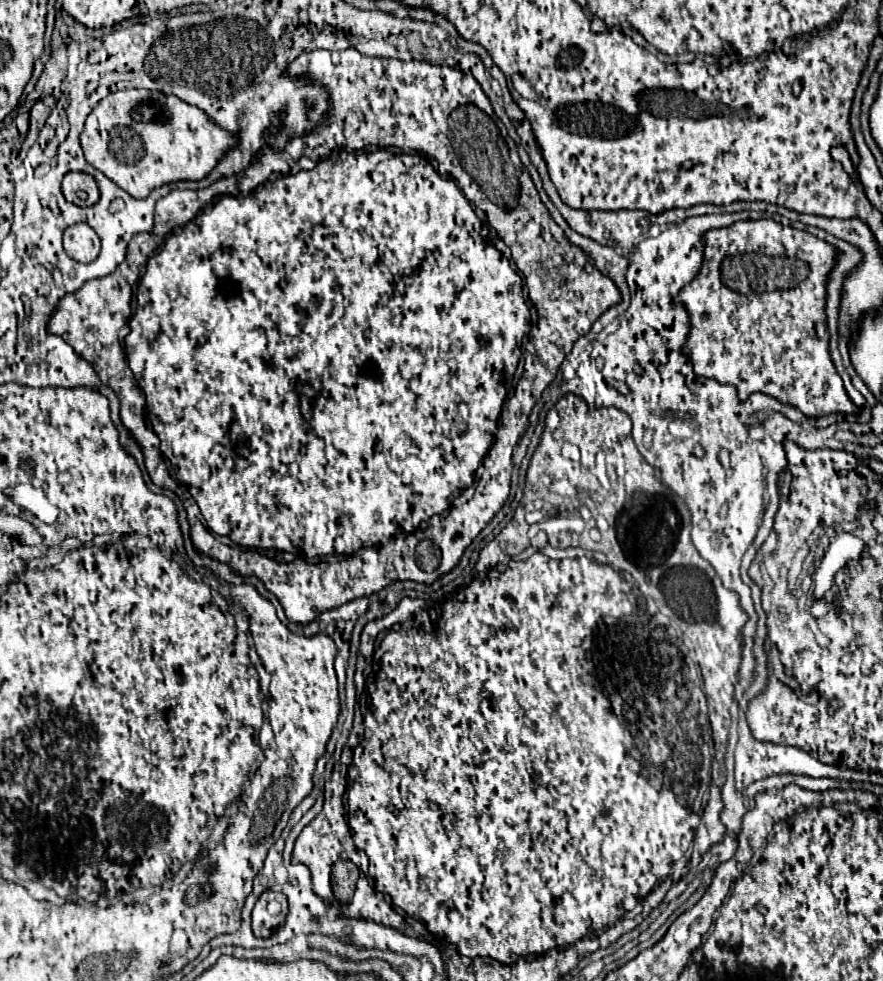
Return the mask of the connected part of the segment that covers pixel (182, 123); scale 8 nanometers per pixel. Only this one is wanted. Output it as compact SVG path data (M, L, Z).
M128 89L104 97L86 117L86 127L80 135L80 145L84 149L86 161L102 171L108 179L112 179L128 195L138 199L148 197L152 189L168 183L204 179L218 163L218 157L222 157L222 153L234 143L234 137L230 137L230 133L224 129L218 129L218 125L210 123L206 113L202 113L198 107L178 101L178 97L148 89Z

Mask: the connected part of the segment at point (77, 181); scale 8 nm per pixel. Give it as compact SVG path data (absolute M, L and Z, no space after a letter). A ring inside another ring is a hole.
M68 173L62 181L62 193L68 203L80 205L80 207L92 207L94 203L98 203L98 197L100 197L94 177L86 173ZM78 191L86 191L88 199L80 199Z

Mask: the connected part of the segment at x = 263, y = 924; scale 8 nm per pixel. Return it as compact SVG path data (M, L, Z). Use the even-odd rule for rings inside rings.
M266 889L260 899L256 901L254 905L254 911L252 911L252 931L256 937L270 937L278 927L284 925L284 919L288 915L288 899L284 893L278 893L278 891L272 891L272 889ZM268 903L280 903L280 913L278 915L270 915L268 911Z

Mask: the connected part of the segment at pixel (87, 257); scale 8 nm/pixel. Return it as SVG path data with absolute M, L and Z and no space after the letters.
M76 223L64 231L64 249L74 261L90 263L100 253L100 239L88 223Z

